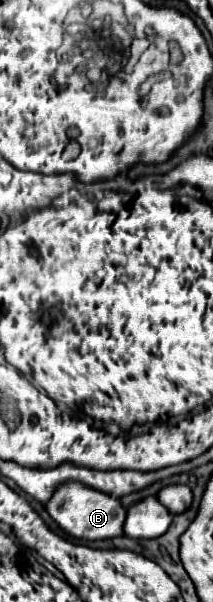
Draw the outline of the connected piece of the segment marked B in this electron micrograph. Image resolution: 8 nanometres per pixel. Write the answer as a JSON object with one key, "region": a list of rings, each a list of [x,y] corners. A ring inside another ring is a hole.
{"region":[[[66,483],[56,489],[54,497],[46,505],[50,517],[72,537],[86,539],[86,541],[102,541],[102,539],[114,539],[124,535],[124,515],[126,507],[110,495],[104,495],[102,491],[92,491],[90,487],[84,487],[82,483]]]}

